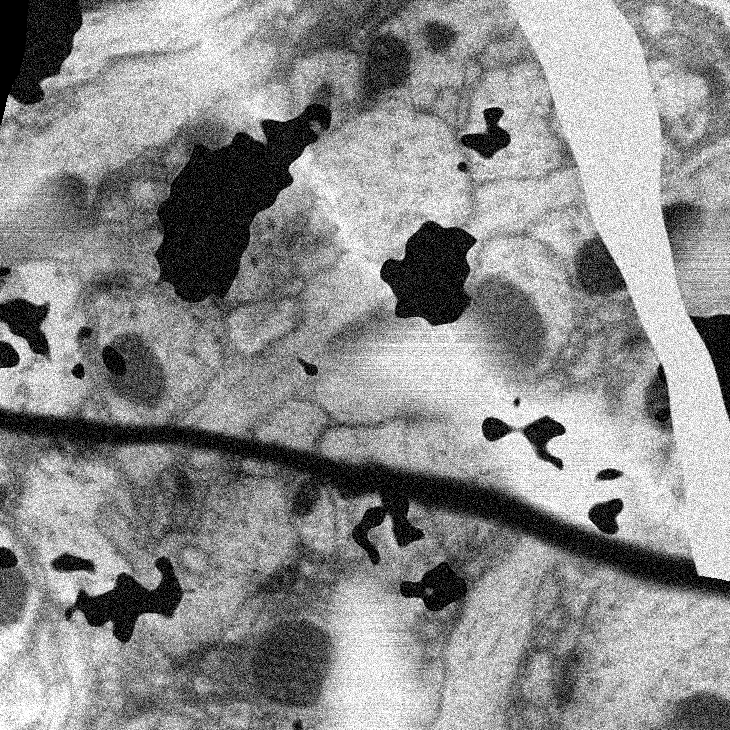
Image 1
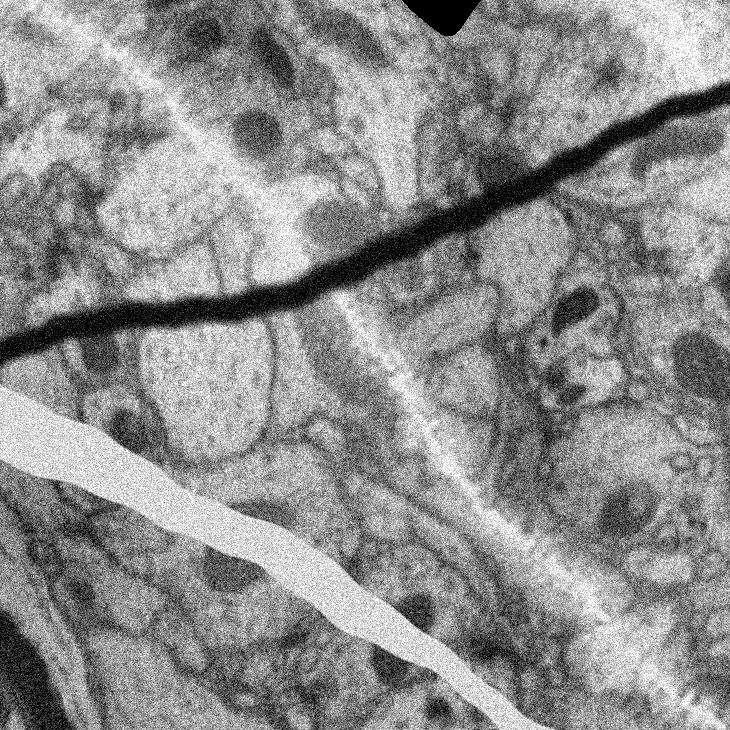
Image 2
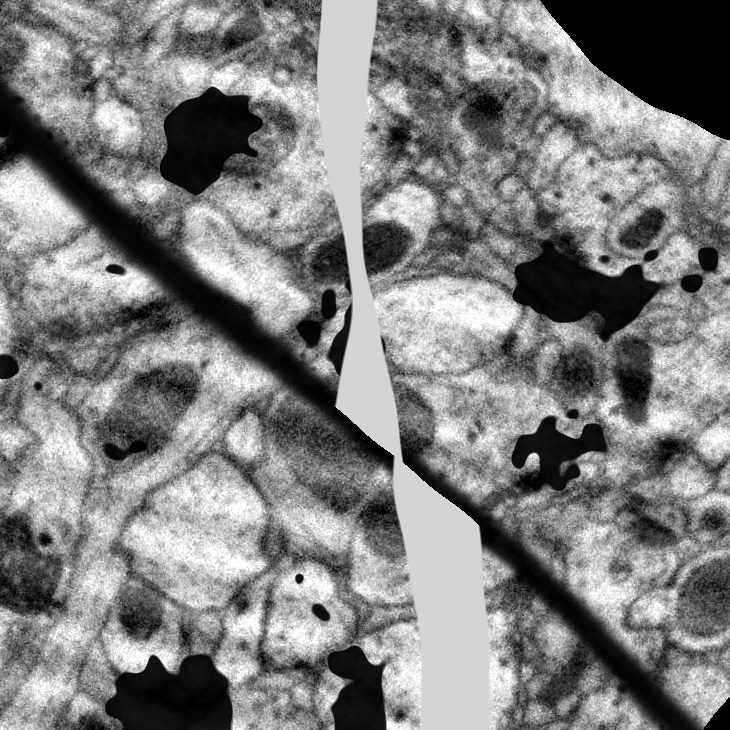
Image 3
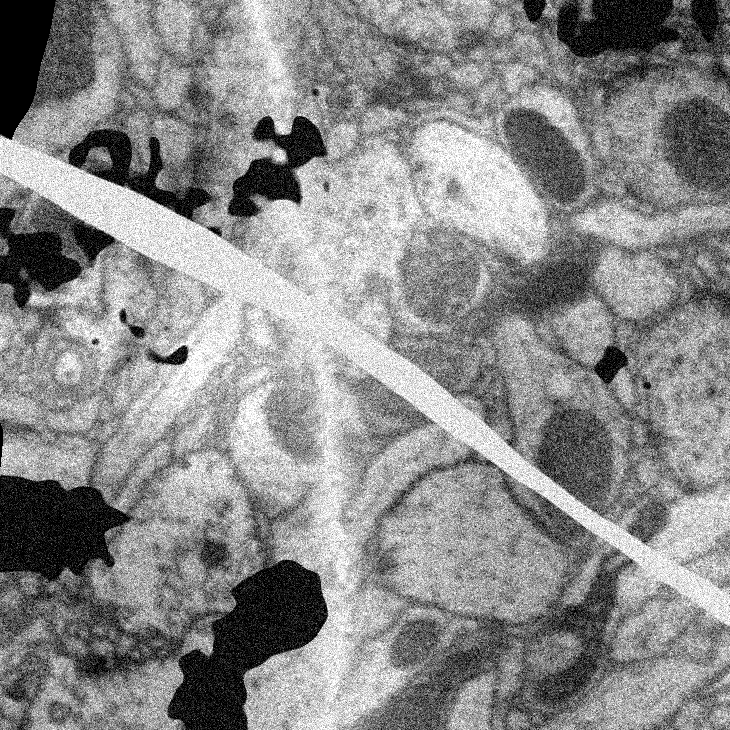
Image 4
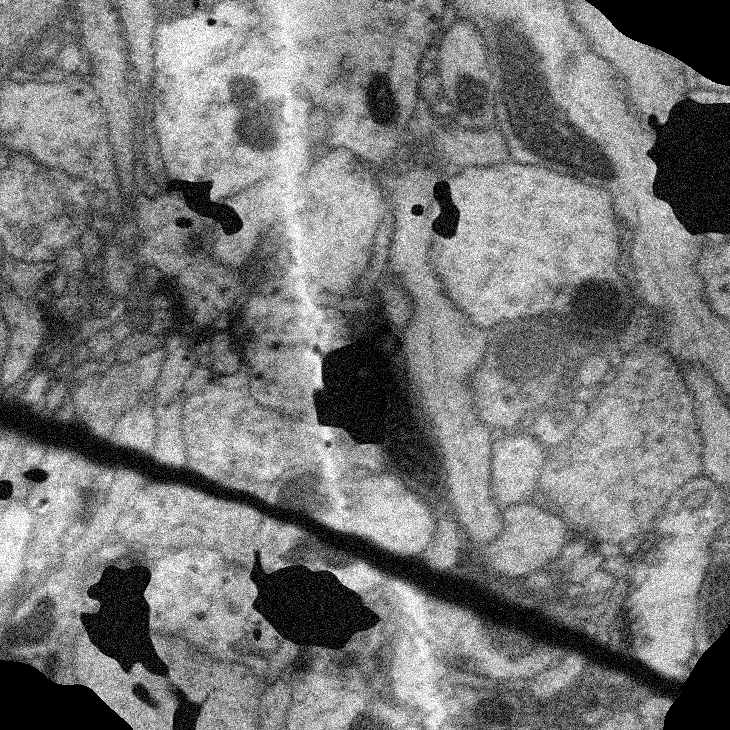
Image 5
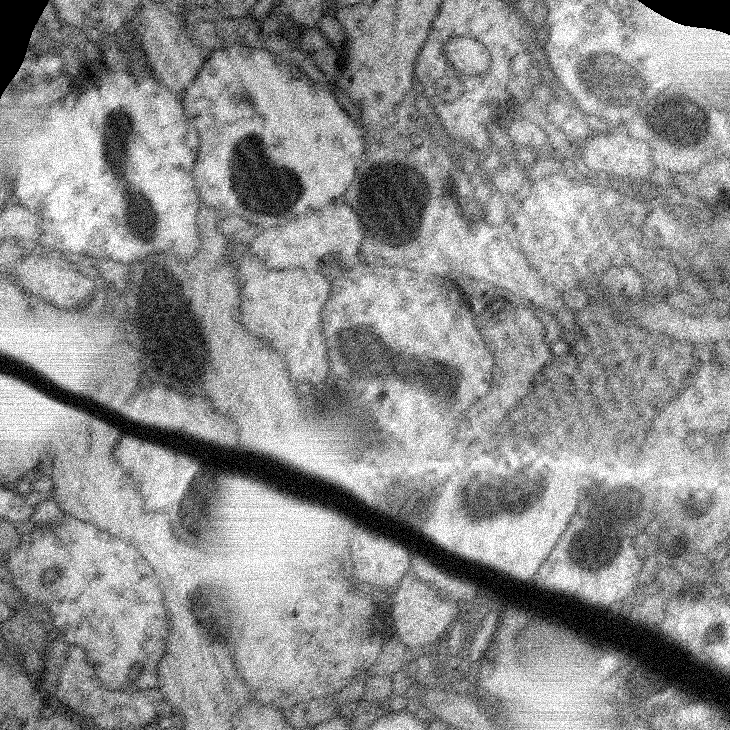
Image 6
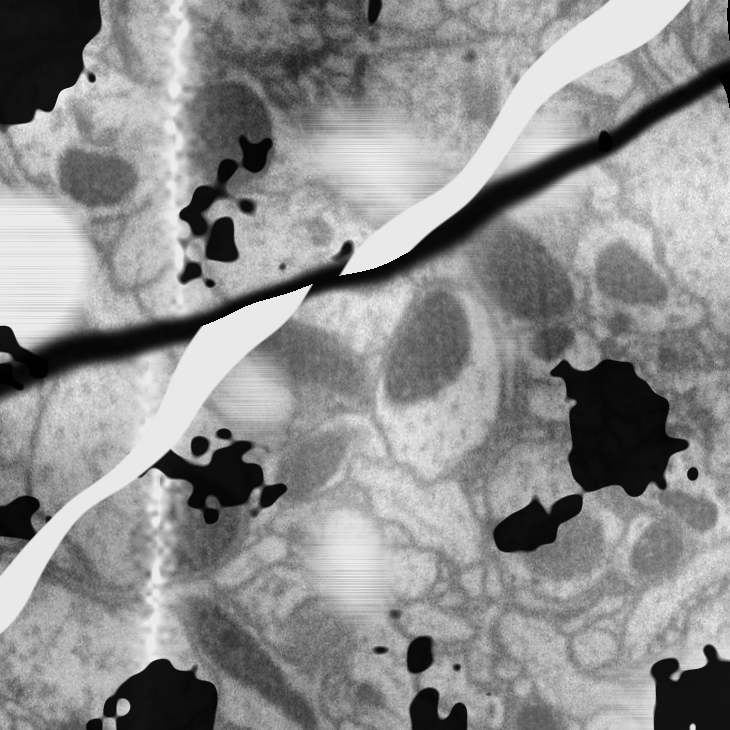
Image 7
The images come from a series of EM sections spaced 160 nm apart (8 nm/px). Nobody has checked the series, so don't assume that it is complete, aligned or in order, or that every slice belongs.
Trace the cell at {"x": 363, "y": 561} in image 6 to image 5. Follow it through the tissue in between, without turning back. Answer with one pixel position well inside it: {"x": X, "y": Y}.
{"x": 514, "y": 462}

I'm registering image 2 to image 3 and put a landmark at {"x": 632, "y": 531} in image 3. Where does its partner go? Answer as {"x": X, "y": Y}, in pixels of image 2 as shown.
{"x": 421, "y": 74}

